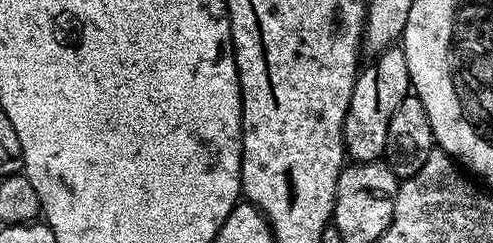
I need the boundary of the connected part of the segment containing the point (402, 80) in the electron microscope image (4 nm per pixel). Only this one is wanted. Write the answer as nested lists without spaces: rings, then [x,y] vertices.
[[[400,45],[390,46],[370,62],[373,63],[357,75],[345,117],[345,152],[353,162],[375,162],[384,155],[387,124],[391,124],[395,108],[411,93],[407,56]]]

